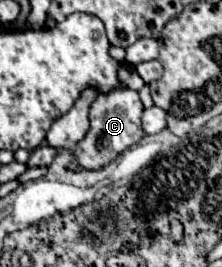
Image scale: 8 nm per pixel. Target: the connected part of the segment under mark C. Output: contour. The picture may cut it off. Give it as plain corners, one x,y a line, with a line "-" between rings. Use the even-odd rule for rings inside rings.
118,87
108,93
100,93
98,99
90,107
90,129
84,139
76,145
74,155
78,163
86,169
102,169
106,163
114,161
124,149
138,143
144,137
140,115
142,115
142,101
136,91
126,87

